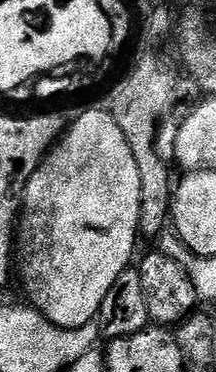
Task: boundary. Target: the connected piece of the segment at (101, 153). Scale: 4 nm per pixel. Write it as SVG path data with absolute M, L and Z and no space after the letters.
M109 109L86 110L75 122L69 123L62 137L54 143L49 154L43 158L36 172L28 181L20 194L20 225L16 230L16 266L22 269L22 286L30 297L29 305L43 314L52 324L64 329L76 329L81 325L95 321L98 309L104 304L104 296L108 296L108 288L120 280L120 276L131 267L132 256L136 248L136 240L140 238L142 217L142 192L140 188L140 172L132 150L128 146L127 137L116 124Z

